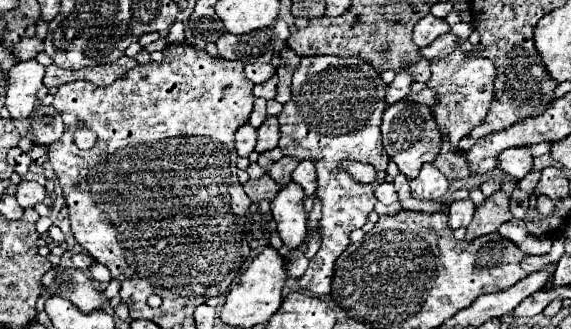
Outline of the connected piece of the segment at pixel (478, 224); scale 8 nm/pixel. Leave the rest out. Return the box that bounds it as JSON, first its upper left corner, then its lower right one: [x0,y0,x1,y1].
[464,192,512,242]

